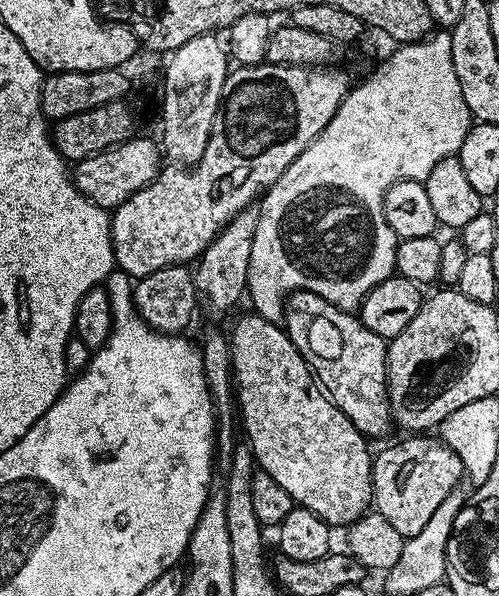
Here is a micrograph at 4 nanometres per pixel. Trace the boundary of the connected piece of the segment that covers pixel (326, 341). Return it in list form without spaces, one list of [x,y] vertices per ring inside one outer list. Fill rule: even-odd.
[[[294,292],[288,297],[282,324],[328,399],[347,414],[358,431],[364,433],[365,437],[373,438],[384,436],[394,428],[388,397],[388,344],[383,336],[374,334],[374,330],[366,327],[359,315],[334,306],[313,292]]]

